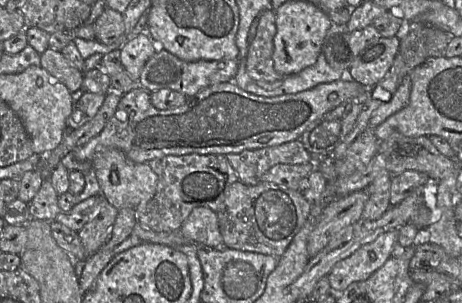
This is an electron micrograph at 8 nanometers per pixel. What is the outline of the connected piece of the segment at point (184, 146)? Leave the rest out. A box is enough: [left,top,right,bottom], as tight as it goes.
[73,77,366,163]

